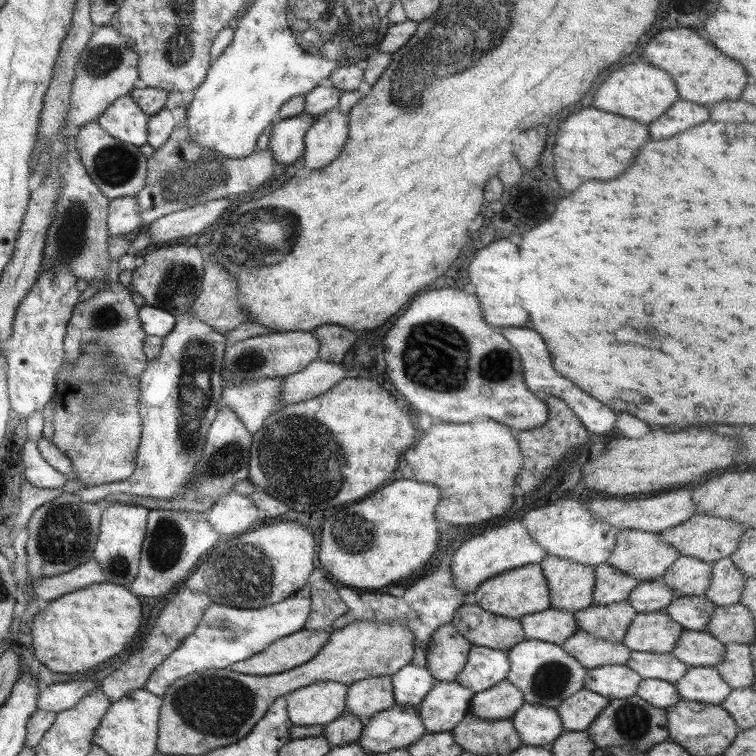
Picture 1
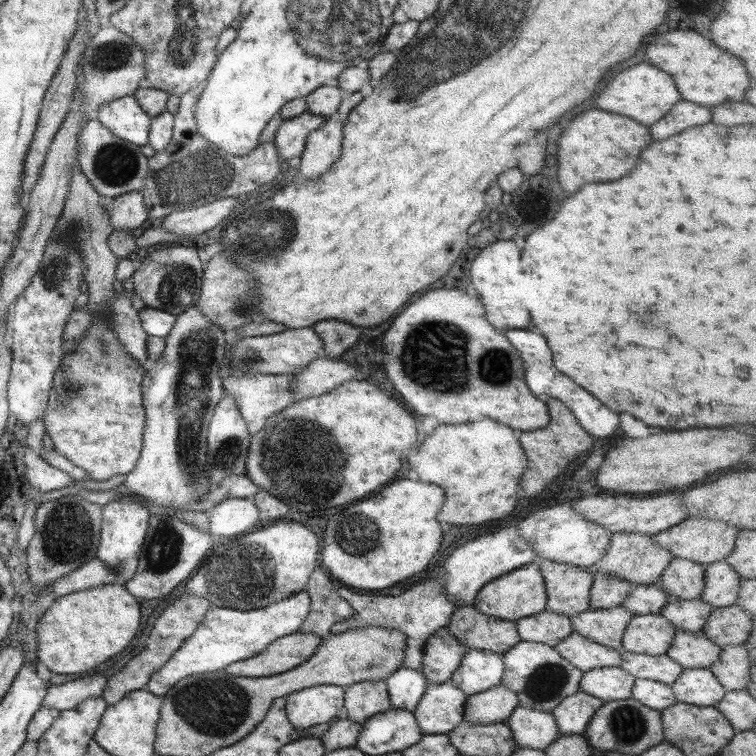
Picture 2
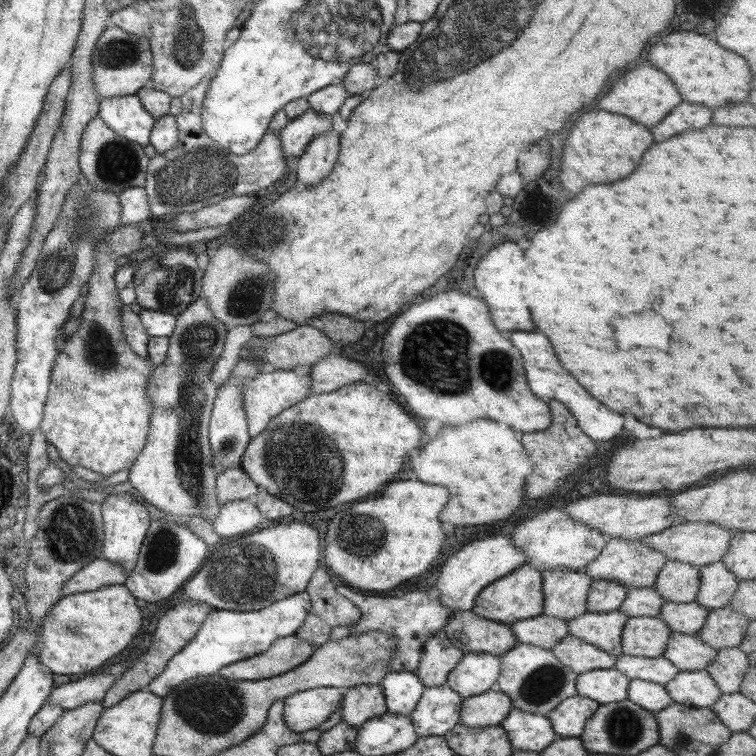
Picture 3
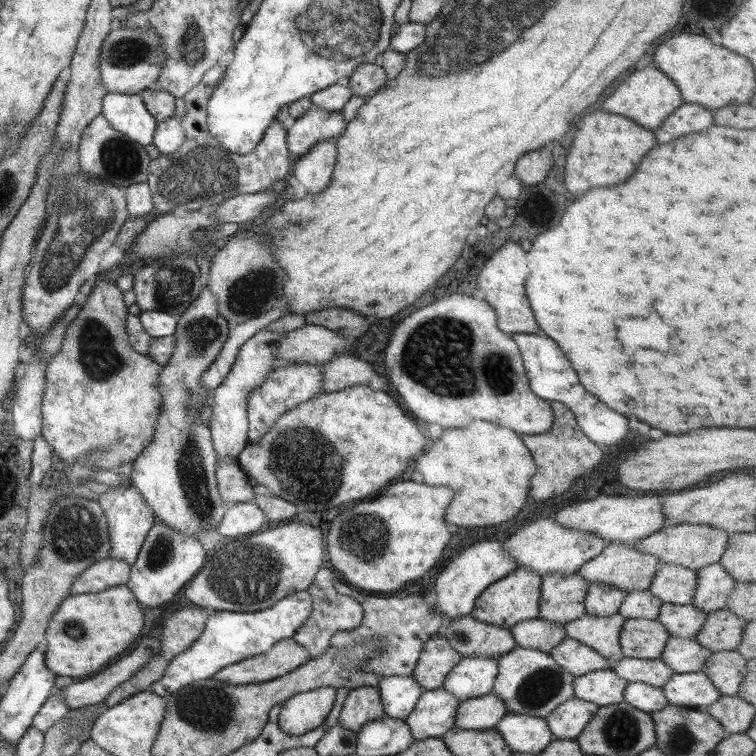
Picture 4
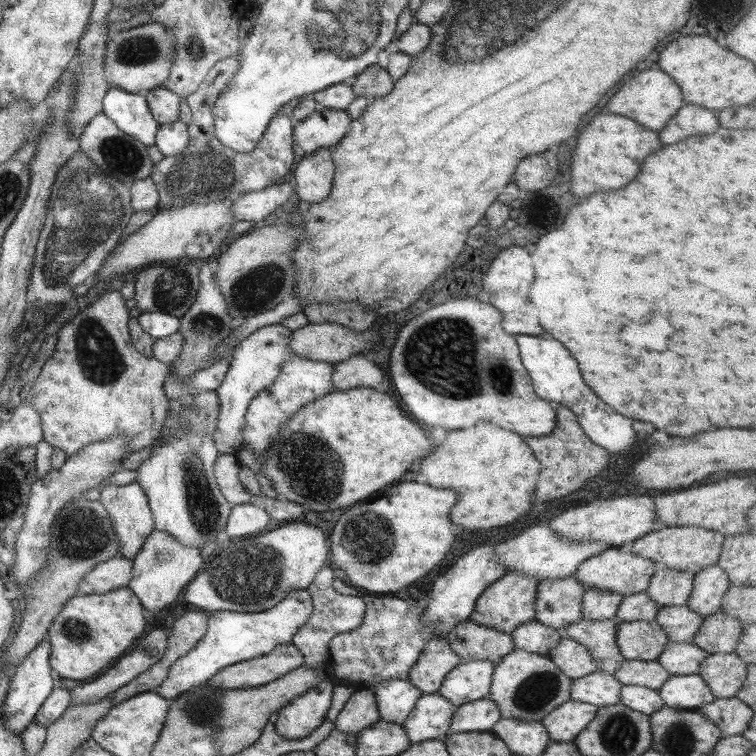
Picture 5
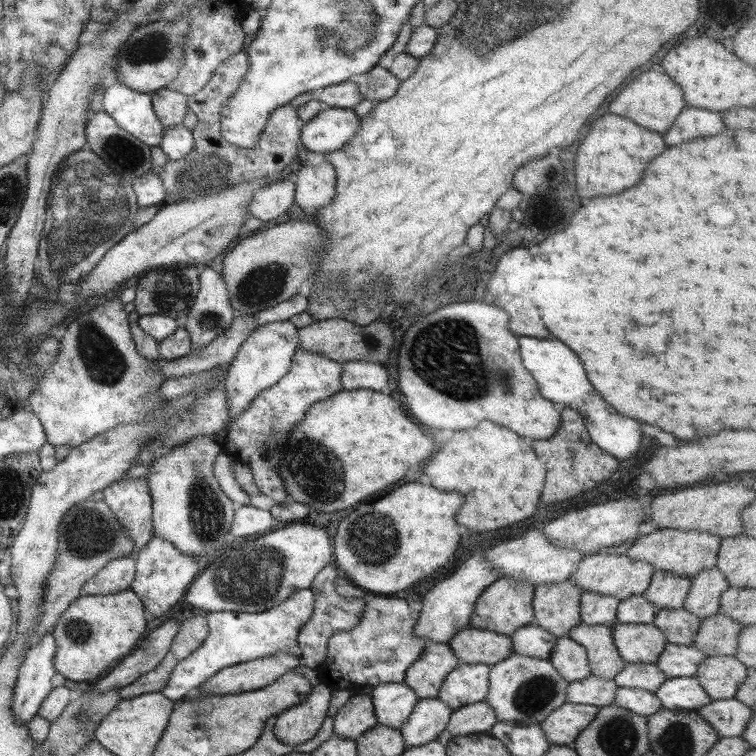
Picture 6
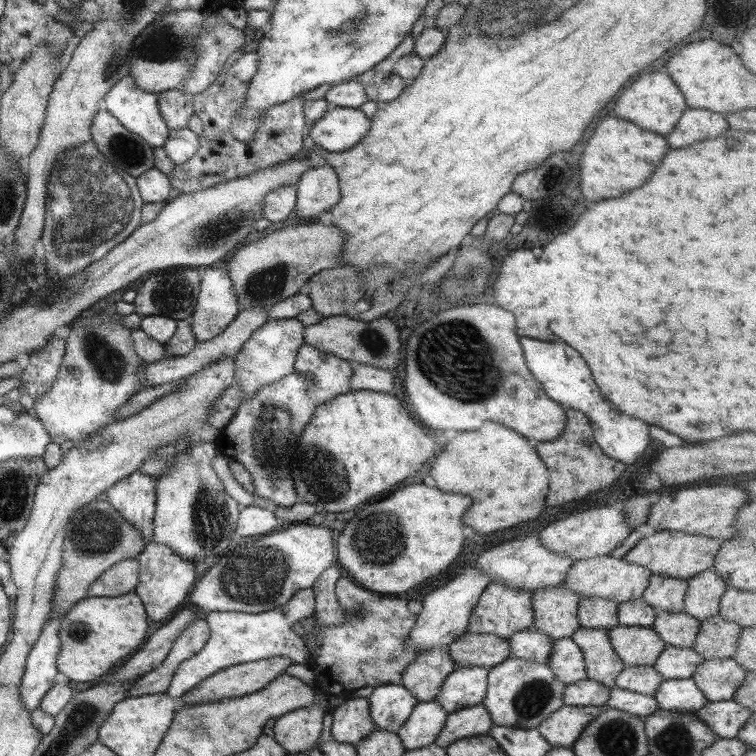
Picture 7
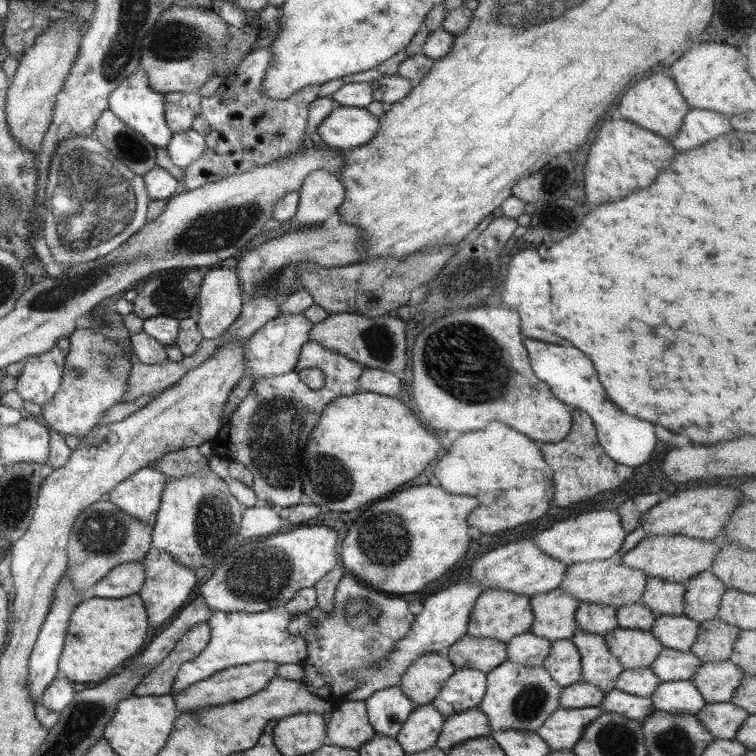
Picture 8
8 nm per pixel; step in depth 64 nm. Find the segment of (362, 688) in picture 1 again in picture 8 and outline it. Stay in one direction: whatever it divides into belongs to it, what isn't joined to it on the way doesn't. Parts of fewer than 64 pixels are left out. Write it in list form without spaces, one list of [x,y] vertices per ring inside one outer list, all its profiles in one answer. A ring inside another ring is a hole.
[[[339,701],[326,725],[326,743],[357,750],[376,734],[368,723],[364,701]]]

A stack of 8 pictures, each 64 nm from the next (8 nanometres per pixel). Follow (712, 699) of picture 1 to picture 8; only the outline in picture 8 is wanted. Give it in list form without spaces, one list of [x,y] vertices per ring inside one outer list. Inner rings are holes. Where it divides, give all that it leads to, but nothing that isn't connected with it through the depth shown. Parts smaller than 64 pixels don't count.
[[[689,680],[660,682],[649,697],[656,710],[667,713],[694,715],[706,703]]]

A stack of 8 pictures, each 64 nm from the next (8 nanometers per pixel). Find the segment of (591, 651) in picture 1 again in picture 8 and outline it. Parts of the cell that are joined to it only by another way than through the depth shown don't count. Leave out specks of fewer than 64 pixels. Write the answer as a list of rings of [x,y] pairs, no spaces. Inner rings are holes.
[[[570,639],[551,641],[551,648],[542,662],[546,674],[561,688],[581,681],[580,656]]]

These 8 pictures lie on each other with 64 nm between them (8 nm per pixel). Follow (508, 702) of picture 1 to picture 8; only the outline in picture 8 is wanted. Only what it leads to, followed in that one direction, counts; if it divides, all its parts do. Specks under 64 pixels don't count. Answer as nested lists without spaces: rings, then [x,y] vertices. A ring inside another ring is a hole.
[[[478,707],[471,708],[444,718],[435,747],[447,755],[453,745],[490,733],[487,717]]]

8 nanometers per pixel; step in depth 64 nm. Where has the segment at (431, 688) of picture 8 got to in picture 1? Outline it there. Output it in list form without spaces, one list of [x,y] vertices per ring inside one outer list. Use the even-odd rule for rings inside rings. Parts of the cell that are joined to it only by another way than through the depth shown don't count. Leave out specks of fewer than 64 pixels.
[[[450,624],[439,626],[431,633],[423,667],[435,681],[453,682],[471,648]]]

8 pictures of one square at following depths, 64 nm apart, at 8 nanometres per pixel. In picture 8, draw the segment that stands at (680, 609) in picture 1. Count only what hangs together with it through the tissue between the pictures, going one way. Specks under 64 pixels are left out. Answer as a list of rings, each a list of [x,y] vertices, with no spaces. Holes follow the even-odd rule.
[[[681,614],[679,616],[659,616],[654,620],[649,631],[664,648],[688,652],[698,630],[698,622]]]

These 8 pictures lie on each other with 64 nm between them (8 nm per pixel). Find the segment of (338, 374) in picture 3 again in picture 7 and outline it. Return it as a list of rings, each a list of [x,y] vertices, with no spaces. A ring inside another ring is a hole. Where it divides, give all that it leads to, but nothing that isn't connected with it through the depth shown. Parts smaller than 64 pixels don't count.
[[[348,361],[353,375],[349,379],[350,391],[367,390],[381,392],[387,395],[393,393],[394,373],[391,371],[381,370],[373,366],[363,365],[355,361]]]

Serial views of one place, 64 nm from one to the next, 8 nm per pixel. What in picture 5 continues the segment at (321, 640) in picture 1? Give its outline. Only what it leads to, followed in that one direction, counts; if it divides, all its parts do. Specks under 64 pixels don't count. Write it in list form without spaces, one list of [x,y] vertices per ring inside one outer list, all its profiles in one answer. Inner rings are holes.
[[[292,643],[279,645],[265,656],[225,666],[206,684],[221,690],[255,688],[264,686],[303,664],[303,655],[293,647]]]

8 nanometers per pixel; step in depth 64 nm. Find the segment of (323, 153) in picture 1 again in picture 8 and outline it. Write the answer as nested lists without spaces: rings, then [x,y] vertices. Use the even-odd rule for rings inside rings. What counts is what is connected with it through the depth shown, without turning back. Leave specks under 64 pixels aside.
[[[317,170],[301,185],[295,215],[297,224],[303,227],[328,225],[335,221],[344,199],[344,186],[337,175]]]

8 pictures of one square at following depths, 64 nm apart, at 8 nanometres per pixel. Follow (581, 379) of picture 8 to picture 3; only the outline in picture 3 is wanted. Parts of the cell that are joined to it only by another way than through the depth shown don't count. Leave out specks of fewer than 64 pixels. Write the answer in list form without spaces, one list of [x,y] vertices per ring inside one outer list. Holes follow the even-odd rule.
[[[511,332],[506,337],[519,349],[526,384],[531,393],[541,400],[555,400],[567,408],[576,420],[577,427],[581,433],[585,434],[593,443],[607,442],[615,438],[621,432],[623,418],[615,412],[609,412],[605,406],[601,406],[595,398],[591,398],[575,380],[573,376],[563,370],[553,354],[553,348],[549,340],[543,334],[533,334],[533,332]]]

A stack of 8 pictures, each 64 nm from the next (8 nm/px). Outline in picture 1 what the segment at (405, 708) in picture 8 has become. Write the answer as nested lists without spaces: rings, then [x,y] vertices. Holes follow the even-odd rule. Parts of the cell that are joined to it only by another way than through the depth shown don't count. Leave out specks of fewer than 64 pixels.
[[[403,665],[391,676],[391,690],[394,704],[410,704],[417,707],[427,694],[434,678],[423,666]]]

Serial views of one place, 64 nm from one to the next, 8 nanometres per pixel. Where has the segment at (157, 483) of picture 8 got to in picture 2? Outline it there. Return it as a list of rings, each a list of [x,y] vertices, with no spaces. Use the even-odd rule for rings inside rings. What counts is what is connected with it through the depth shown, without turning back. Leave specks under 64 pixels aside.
[[[127,499],[111,500],[102,506],[101,528],[95,559],[105,563],[116,574],[116,585],[125,584],[138,565],[138,554],[144,541],[150,514],[135,502]]]

